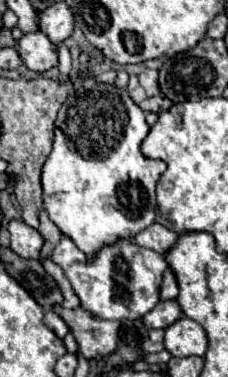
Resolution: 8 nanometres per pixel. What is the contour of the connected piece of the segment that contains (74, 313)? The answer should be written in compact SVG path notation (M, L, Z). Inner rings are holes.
M59 304L53 308L53 312L57 312L65 320L65 324L69 326L71 334L79 344L79 352L87 360L97 356L109 356L115 350L119 322L99 320L99 318L93 318L83 308L69 310Z

